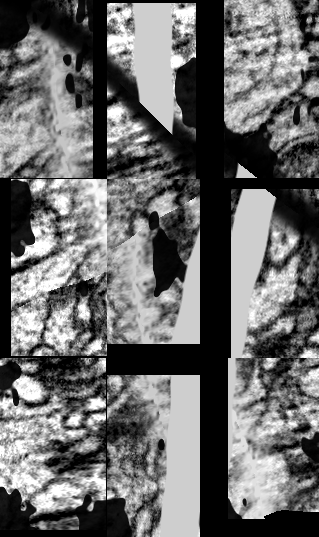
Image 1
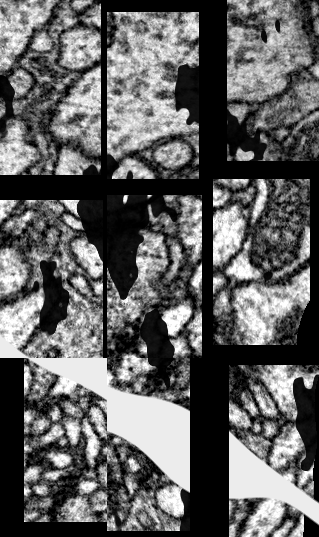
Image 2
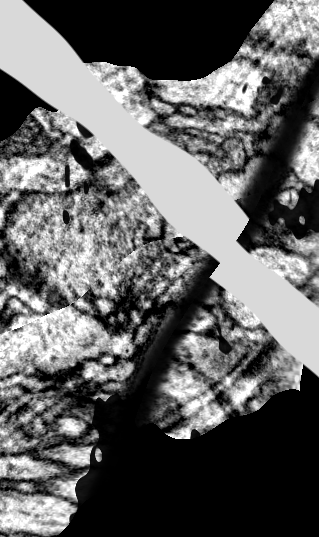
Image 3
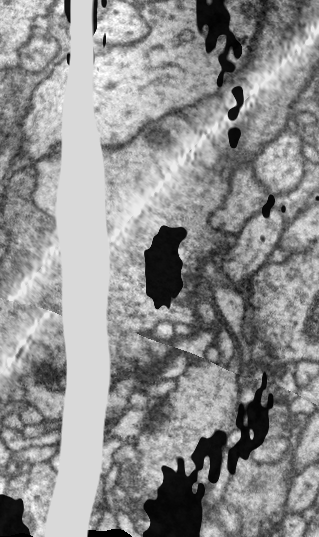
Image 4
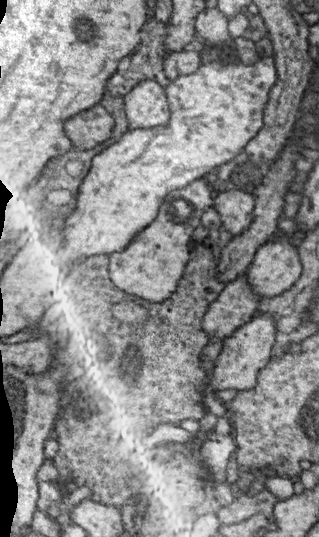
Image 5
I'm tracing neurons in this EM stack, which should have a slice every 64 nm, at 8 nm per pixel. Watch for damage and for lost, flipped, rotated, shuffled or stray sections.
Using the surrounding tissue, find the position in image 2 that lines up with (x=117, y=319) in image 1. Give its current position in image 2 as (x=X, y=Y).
(x=83, y=394)

